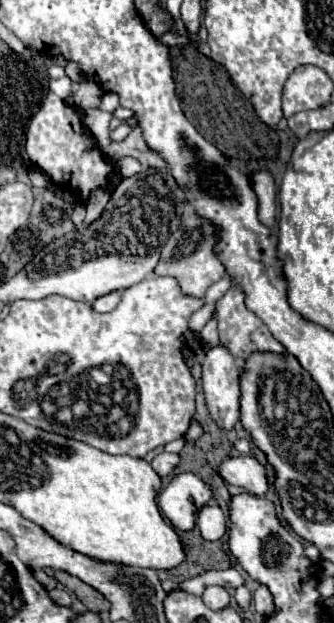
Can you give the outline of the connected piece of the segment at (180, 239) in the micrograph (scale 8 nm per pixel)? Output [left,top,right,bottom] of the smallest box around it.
[156,212,226,298]

